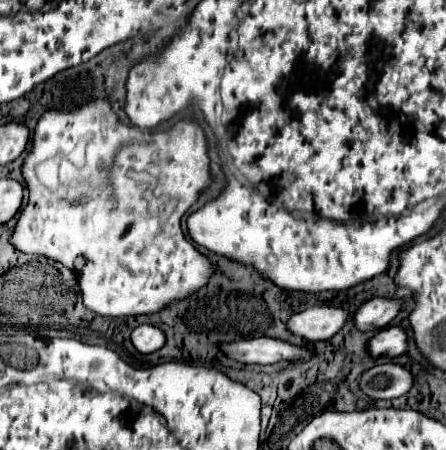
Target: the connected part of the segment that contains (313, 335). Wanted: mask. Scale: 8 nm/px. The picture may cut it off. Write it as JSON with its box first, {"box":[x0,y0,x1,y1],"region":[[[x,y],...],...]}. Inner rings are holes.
{"box":[289,307,349,341],"region":[[[311,307],[295,313],[289,319],[289,331],[309,341],[331,339],[349,319],[349,311],[343,307]]]}

